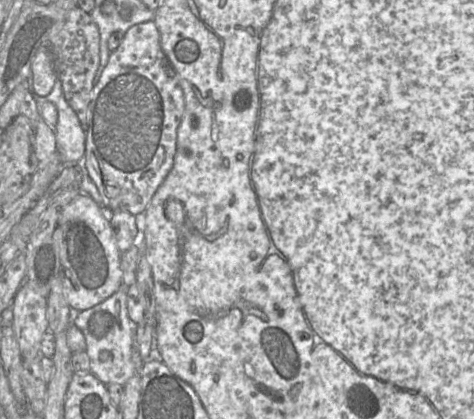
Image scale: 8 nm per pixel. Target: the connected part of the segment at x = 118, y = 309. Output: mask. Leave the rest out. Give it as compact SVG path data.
M125 284L105 301L94 307L80 311L74 325L83 333L86 341L86 353L90 358L90 371L104 384L124 385L136 374L132 362L135 325L130 320L127 310L127 288Z

